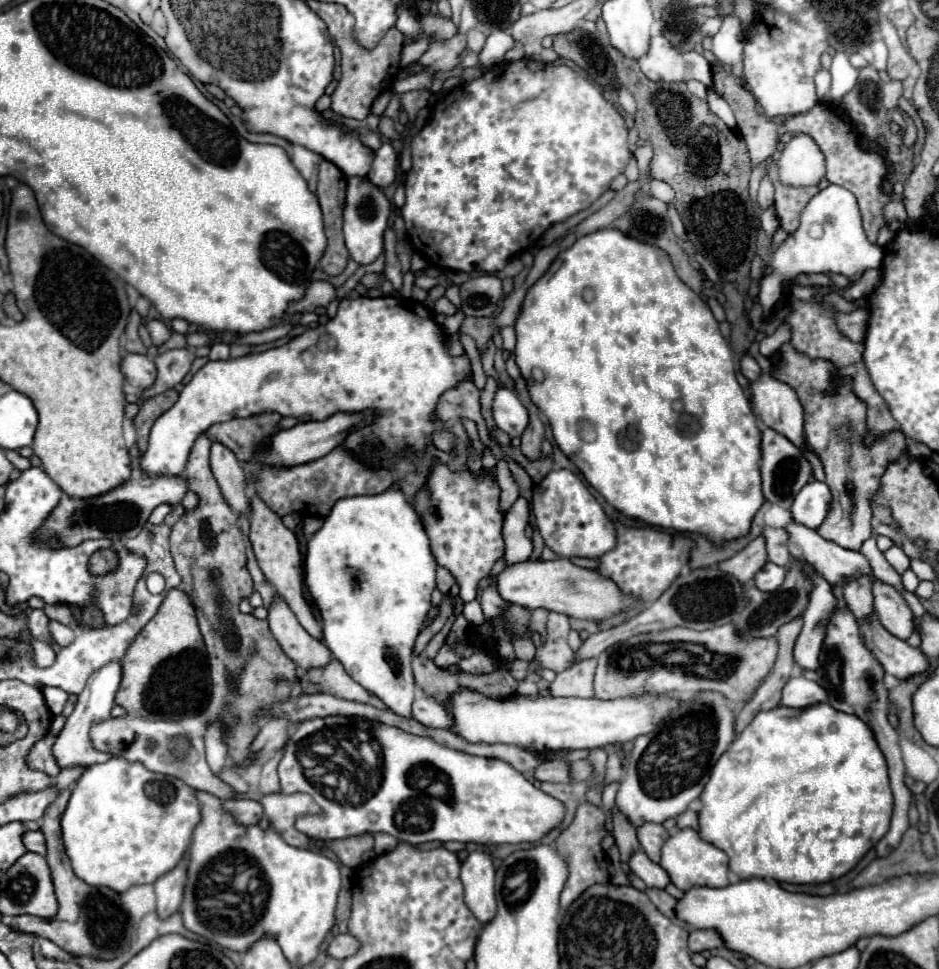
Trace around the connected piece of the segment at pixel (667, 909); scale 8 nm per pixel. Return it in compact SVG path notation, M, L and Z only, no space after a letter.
M647 888L645 892L651 898L651 902L659 908L659 912L663 912L667 918L673 918L675 920L675 914L673 914L675 898L673 896L669 896L665 890L659 890L659 888Z

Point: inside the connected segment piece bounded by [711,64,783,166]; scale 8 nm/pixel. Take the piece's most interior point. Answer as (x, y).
(761, 134)

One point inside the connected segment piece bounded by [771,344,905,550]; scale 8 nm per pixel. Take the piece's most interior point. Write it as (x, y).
(834, 417)

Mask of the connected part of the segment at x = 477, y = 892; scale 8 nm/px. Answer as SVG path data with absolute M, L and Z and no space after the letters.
M475 850L461 864L461 880L465 886L465 904L479 922L495 916L495 866L487 852Z

